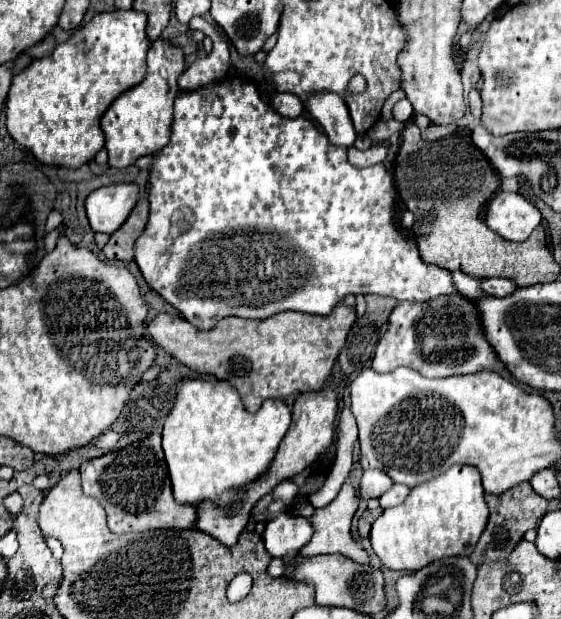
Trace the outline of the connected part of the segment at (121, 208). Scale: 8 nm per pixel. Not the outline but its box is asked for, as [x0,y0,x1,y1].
[84,184,138,234]

